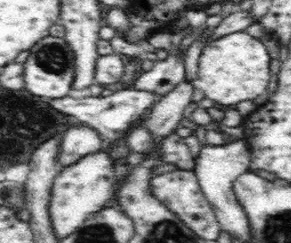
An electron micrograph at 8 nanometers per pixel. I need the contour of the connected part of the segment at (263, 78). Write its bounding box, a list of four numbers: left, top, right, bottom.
[192,31,270,106]

